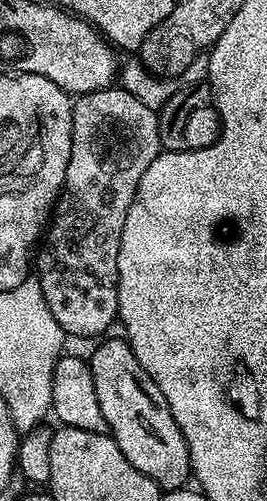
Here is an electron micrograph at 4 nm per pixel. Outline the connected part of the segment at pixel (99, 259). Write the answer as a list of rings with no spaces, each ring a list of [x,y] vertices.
[[[120,85],[104,87],[98,91],[92,91],[80,96],[73,103],[73,136],[71,137],[71,161],[67,161],[67,173],[65,174],[65,186],[61,189],[61,194],[51,212],[51,218],[47,224],[47,230],[43,235],[43,242],[35,255],[35,278],[42,285],[42,291],[46,295],[47,305],[50,306],[51,313],[58,321],[66,336],[82,335],[89,339],[92,335],[104,336],[112,323],[118,322],[119,316],[117,306],[119,305],[119,293],[117,292],[117,274],[119,273],[119,245],[123,237],[123,221],[127,221],[127,209],[131,209],[131,201],[139,189],[139,181],[143,173],[147,173],[147,165],[155,161],[155,157],[161,154],[163,144],[161,144],[161,127],[157,124],[158,112],[153,111],[139,97],[131,97],[131,93],[124,91]]]

